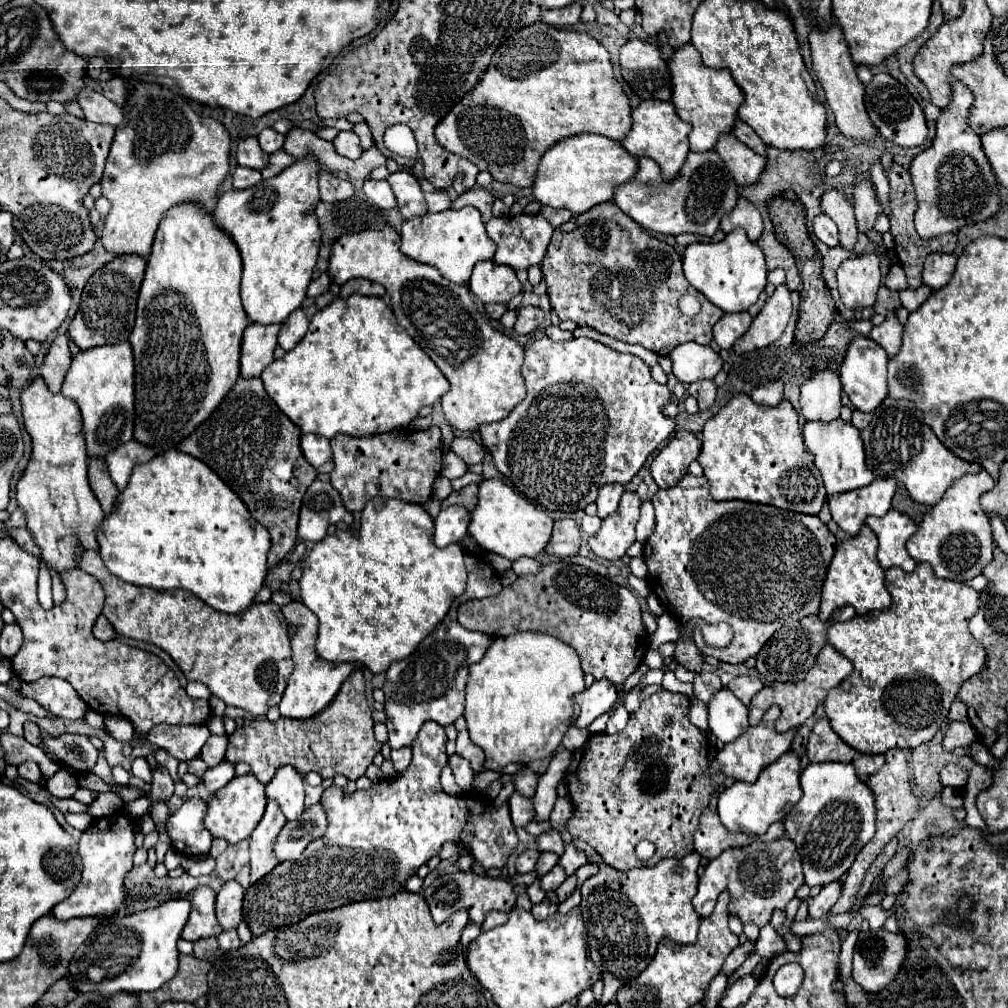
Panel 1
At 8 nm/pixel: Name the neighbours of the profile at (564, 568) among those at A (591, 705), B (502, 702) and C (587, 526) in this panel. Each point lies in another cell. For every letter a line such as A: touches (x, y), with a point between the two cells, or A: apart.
A: touches (607, 681)
B: touches (552, 636)
C: apart

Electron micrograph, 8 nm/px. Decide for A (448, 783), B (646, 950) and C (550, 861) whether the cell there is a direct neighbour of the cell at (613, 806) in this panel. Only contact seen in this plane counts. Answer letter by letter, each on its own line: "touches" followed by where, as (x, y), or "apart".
A: apart
B: touches (636, 867)
C: apart

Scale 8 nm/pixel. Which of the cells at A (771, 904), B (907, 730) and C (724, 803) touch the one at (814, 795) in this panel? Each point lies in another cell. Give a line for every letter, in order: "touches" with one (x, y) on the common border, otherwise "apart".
A: touches (798, 854)
B: touches (842, 762)
C: touches (798, 799)

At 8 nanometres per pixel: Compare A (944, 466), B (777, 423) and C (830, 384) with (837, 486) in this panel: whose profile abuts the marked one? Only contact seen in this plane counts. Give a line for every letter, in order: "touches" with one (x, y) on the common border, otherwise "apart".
A: touches (865, 456)
B: touches (813, 463)
C: touches (822, 421)

